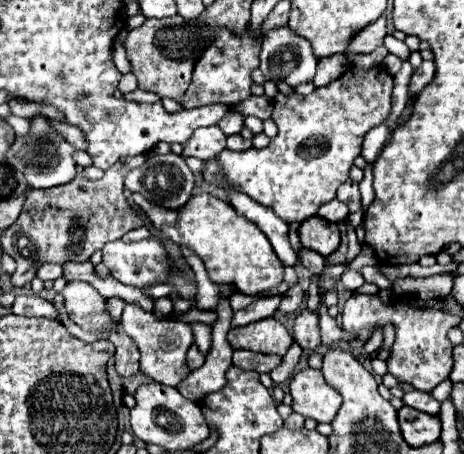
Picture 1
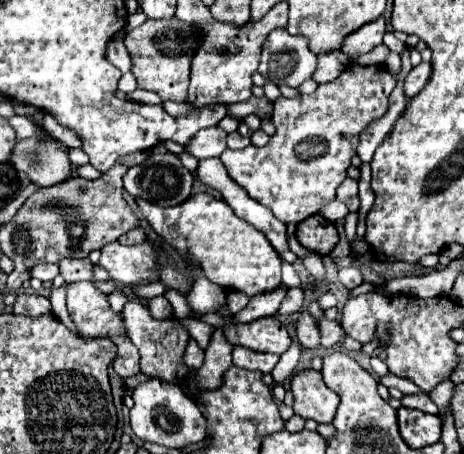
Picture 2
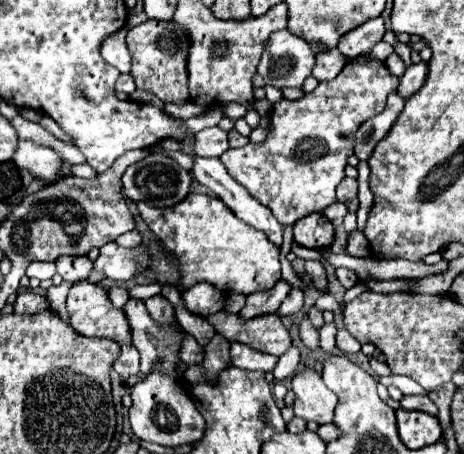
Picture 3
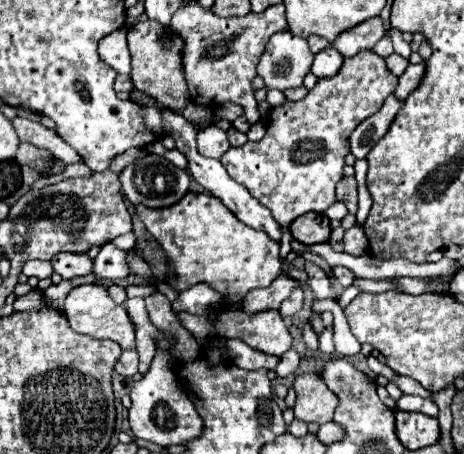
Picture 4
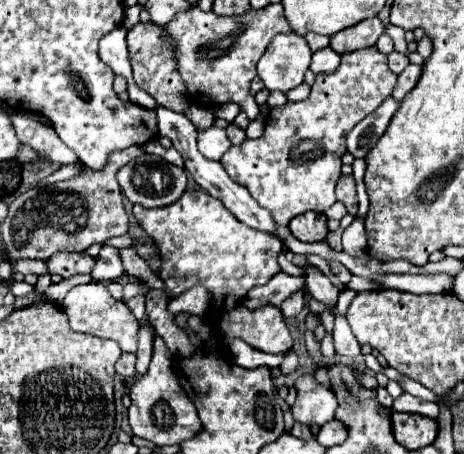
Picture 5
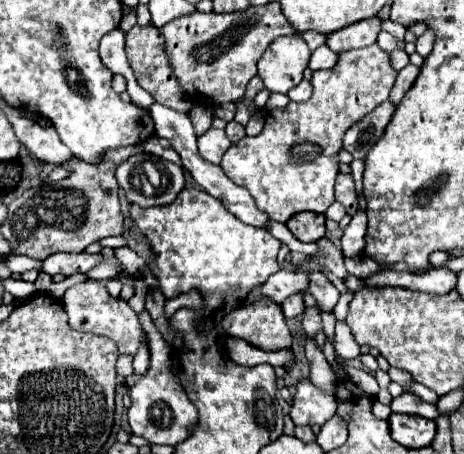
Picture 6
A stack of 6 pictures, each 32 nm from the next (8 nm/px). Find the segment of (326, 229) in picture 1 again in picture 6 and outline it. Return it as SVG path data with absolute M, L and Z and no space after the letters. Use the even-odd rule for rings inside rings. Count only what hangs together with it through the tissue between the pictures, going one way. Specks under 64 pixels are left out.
M298 212L296 216L292 216L292 220L288 220L286 226L300 242L316 242L326 234L324 220L324 216L314 212Z

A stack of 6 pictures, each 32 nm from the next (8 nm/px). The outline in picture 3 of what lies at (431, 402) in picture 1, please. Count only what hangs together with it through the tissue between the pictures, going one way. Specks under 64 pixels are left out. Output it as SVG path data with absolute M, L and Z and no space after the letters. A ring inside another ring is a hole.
M402 396L400 408L404 408L404 410L420 410L420 412L428 412L428 414L434 414L434 416L438 414L436 404L428 396Z

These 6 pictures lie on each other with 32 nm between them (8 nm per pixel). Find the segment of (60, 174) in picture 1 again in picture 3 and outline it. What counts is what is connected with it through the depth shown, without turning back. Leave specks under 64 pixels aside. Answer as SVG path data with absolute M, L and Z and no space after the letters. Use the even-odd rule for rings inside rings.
M20 142L14 154L14 162L18 168L26 168L34 178L46 182L56 180L62 166L62 158L56 152L44 146L36 146L34 142Z

